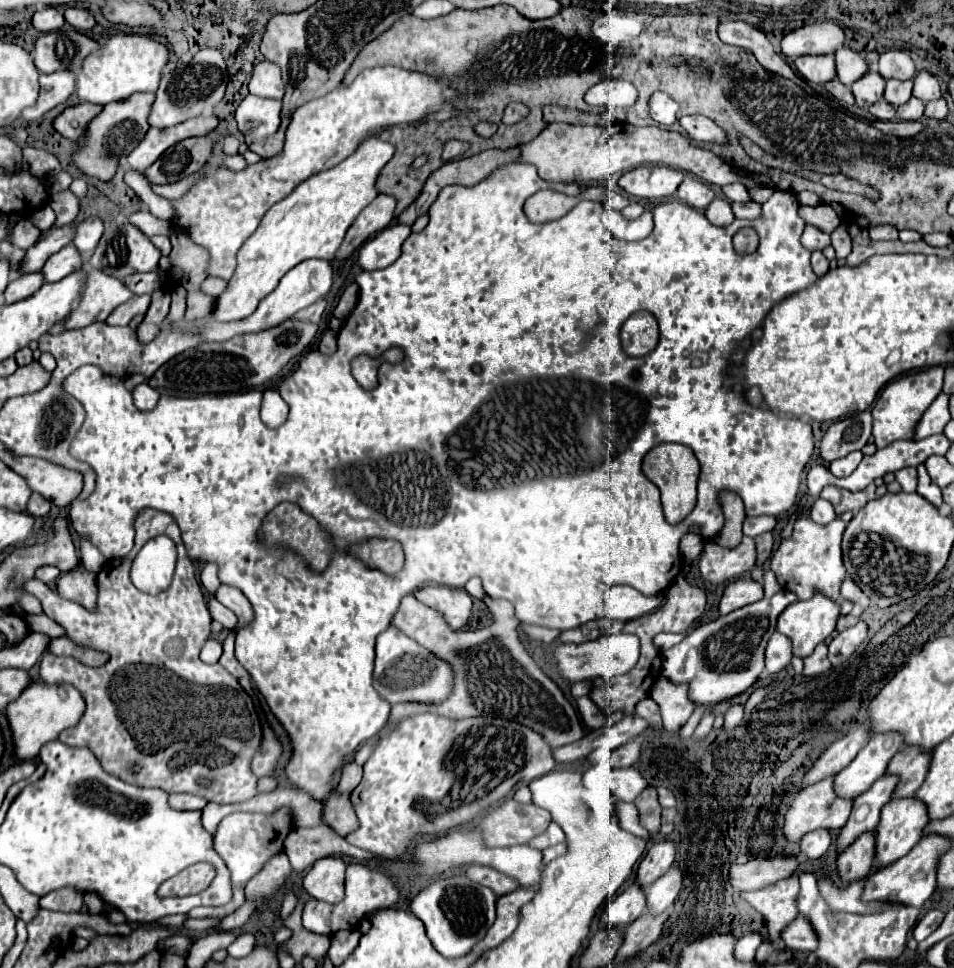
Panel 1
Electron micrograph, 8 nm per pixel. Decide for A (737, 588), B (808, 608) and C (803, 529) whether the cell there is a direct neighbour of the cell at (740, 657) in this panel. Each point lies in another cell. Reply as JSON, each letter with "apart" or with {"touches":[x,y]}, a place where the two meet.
{"A":{"touches":[740,607]},"B":{"touches":[782,611]},"C":{"touches":[791,592]}}

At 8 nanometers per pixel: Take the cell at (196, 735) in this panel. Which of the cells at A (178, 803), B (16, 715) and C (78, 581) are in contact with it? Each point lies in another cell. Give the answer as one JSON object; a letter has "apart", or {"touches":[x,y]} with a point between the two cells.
{"A":{"touches":[190,793]},"B":{"touches":[80,693]},"C":{"touches":[77,601]}}

